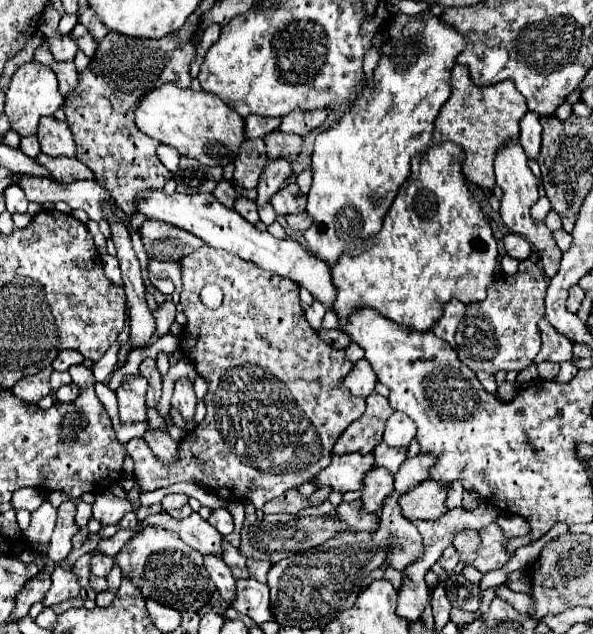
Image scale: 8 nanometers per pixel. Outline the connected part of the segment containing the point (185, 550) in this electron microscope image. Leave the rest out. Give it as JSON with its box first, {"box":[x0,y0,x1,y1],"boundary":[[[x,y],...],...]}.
{"box":[115,527,215,611],"boundary":[[[145,527],[137,537],[133,537],[115,557],[115,561],[121,565],[121,571],[131,575],[131,581],[141,589],[143,597],[151,597],[167,607],[173,607],[177,611],[199,611],[215,593],[215,583],[209,579],[209,573],[203,565],[203,555],[189,545],[185,545],[177,533],[161,529],[161,527]]]}

